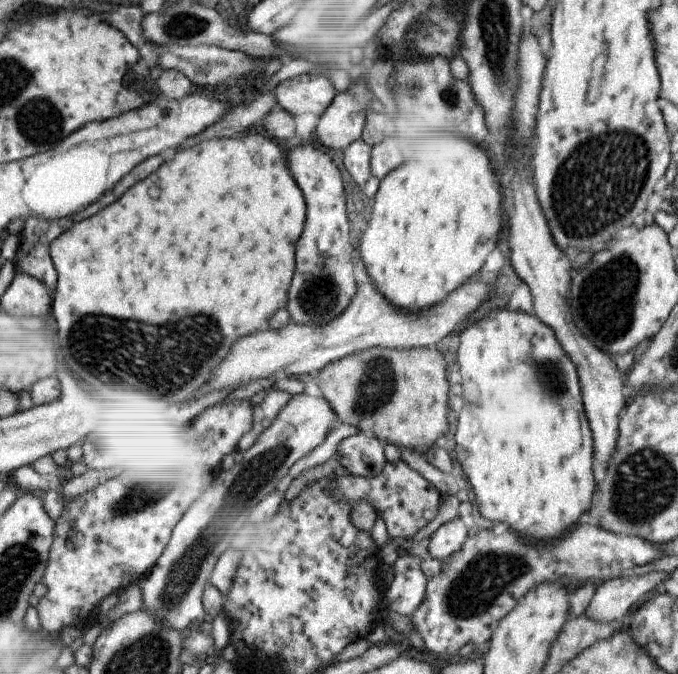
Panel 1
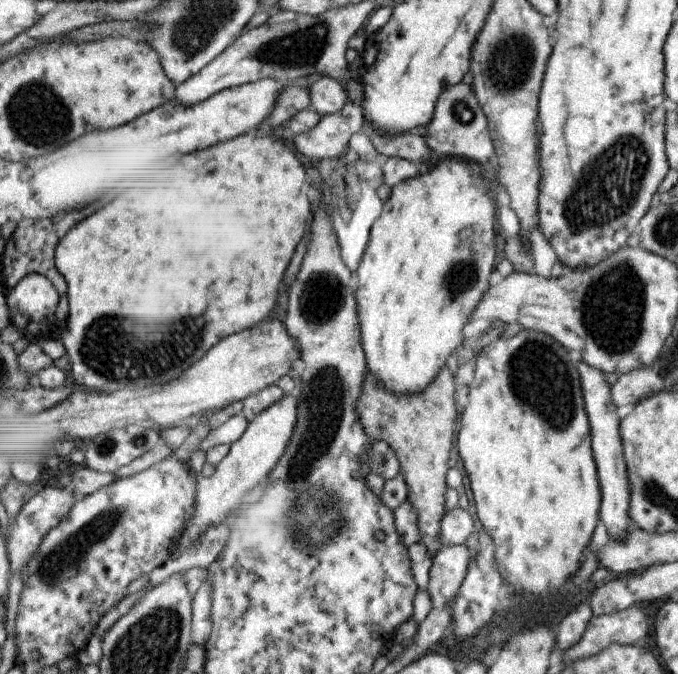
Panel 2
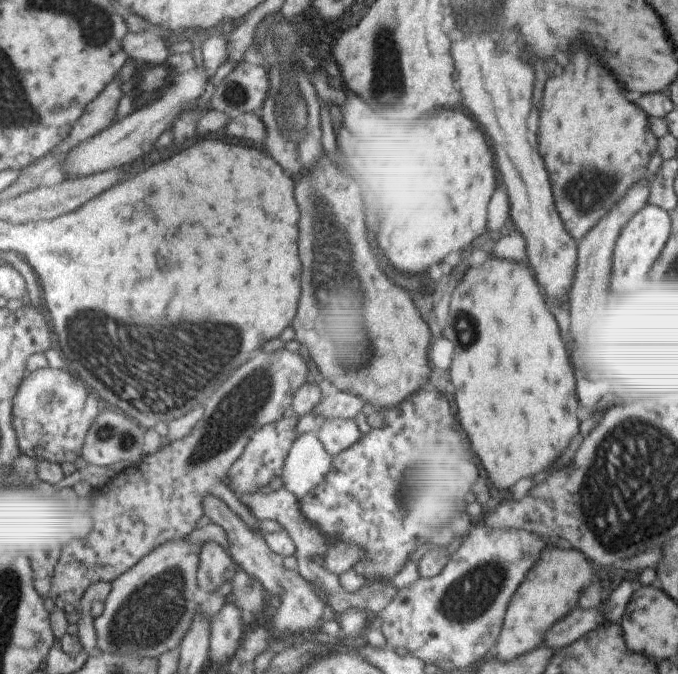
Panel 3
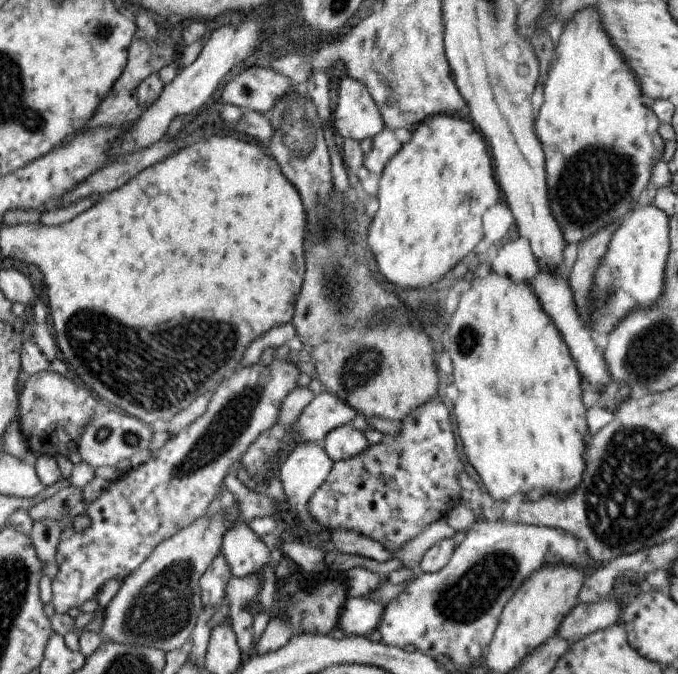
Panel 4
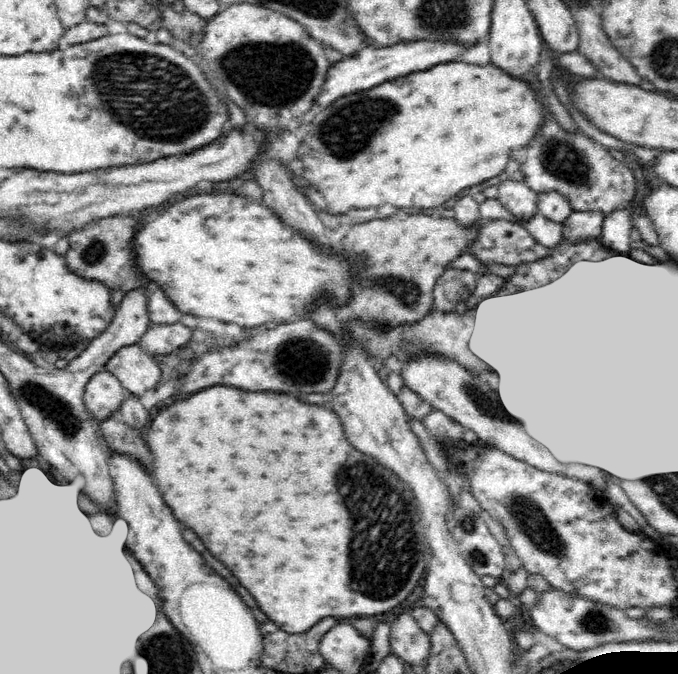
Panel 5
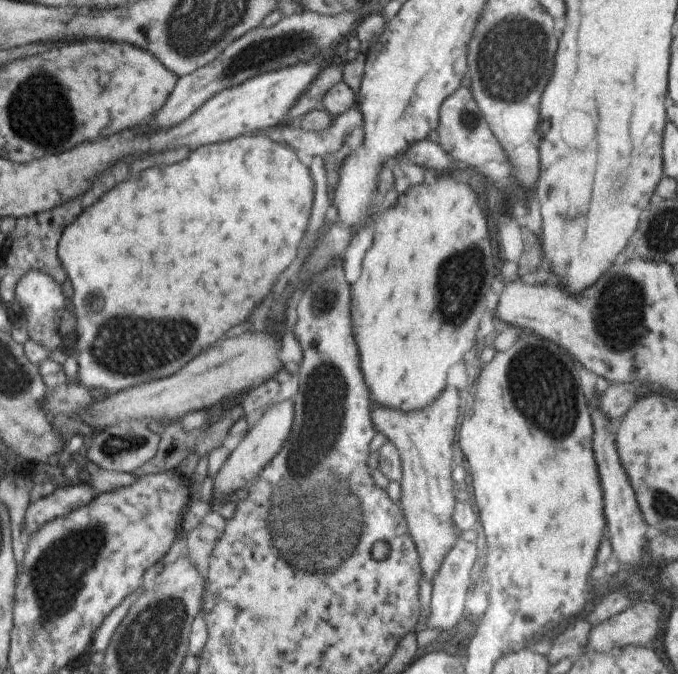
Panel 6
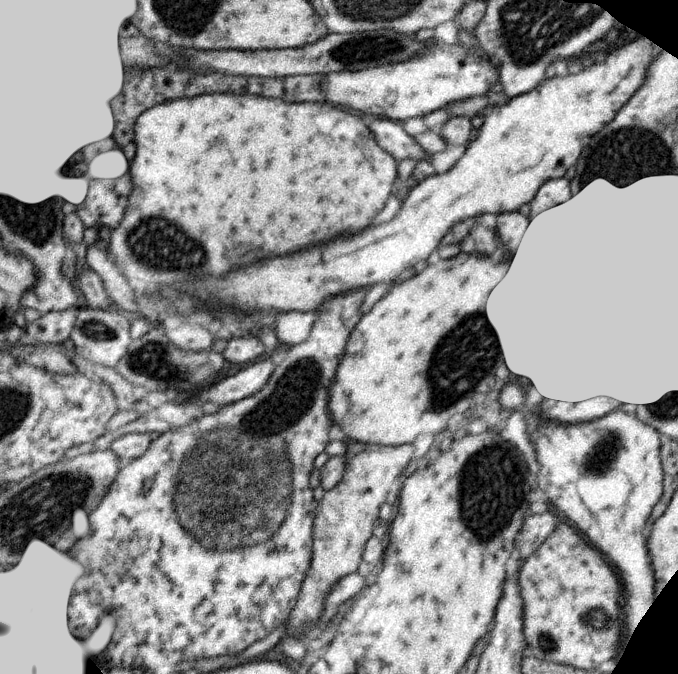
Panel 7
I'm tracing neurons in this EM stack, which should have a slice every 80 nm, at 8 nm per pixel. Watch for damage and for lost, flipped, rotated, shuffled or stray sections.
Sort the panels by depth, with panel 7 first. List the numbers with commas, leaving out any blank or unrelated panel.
7, 6, 2, 5, 1, 4, 3

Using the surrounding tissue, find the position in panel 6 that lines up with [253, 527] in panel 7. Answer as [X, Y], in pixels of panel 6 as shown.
[353, 545]

